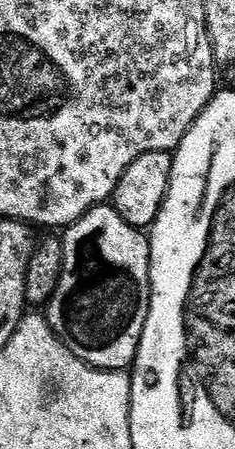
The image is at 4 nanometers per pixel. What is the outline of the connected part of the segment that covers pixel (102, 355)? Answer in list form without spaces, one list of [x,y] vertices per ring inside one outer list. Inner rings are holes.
[[[100,204],[66,227],[62,239],[61,280],[57,292],[53,292],[45,307],[47,323],[61,344],[85,364],[98,370],[126,371],[134,367],[151,303],[151,243],[148,235],[140,227],[121,220],[114,205]]]

